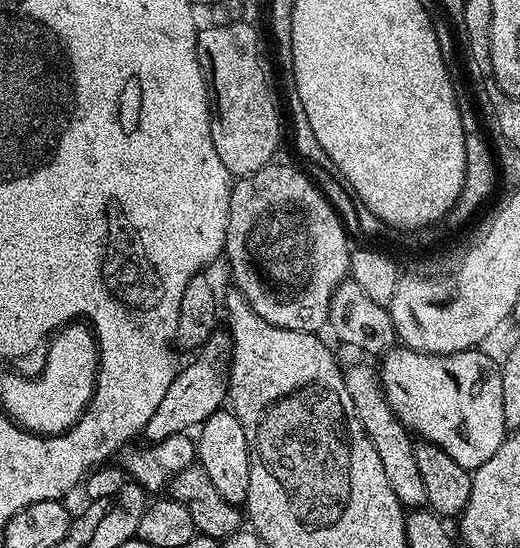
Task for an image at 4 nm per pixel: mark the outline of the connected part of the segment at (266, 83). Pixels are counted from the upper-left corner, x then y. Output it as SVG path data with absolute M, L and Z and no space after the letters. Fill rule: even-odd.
M208 24L207 29L199 29L197 39L197 59L213 102L213 147L217 147L221 163L225 163L235 179L253 175L261 171L261 167L272 164L283 129L285 133L284 118L283 121L279 118L279 93L275 90L276 66L272 54L271 57L267 54L262 35L247 24L229 27Z

